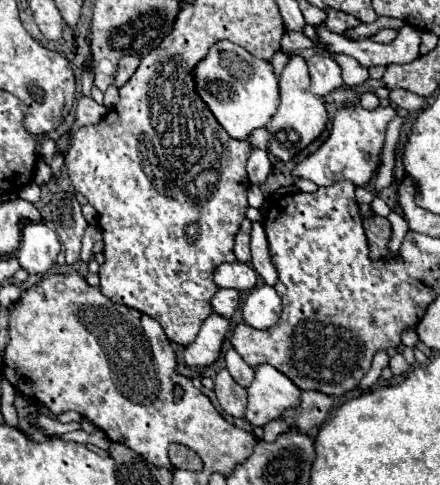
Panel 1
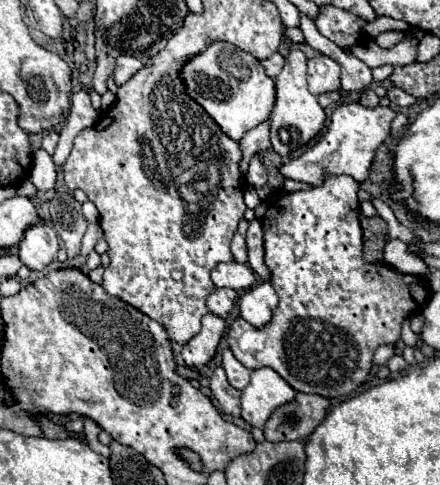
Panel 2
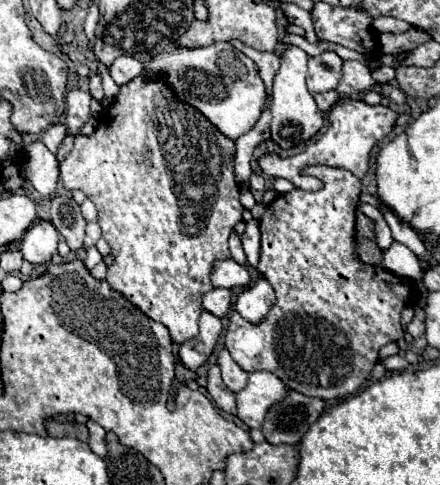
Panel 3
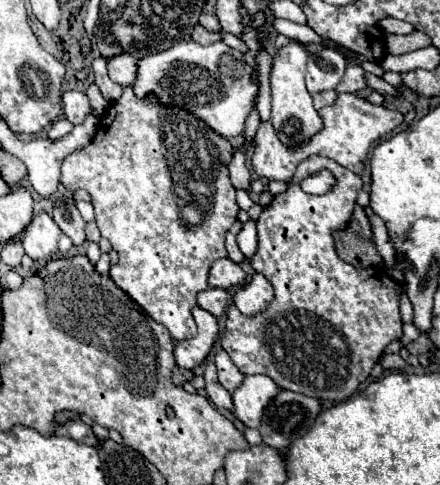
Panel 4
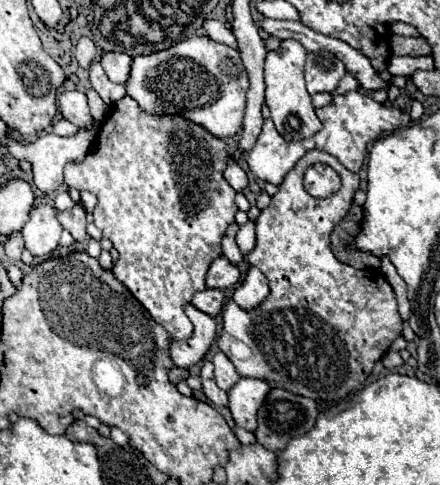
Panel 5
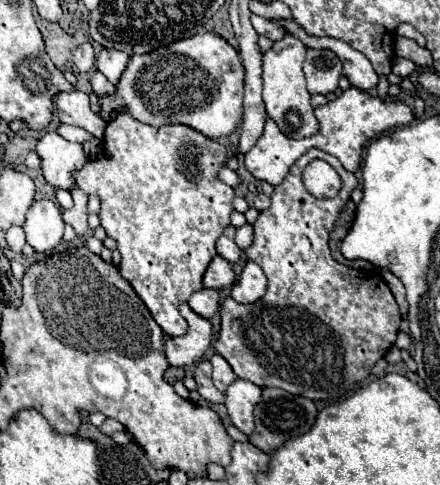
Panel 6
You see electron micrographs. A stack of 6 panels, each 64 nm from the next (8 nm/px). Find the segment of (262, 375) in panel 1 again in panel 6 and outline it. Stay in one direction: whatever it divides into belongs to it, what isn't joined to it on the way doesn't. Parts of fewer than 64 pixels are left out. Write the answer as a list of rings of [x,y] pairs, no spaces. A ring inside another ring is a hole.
[[[234,380],[226,390],[226,408],[232,424],[242,434],[252,434],[254,430],[254,406],[260,400],[260,386],[248,382],[248,380]]]

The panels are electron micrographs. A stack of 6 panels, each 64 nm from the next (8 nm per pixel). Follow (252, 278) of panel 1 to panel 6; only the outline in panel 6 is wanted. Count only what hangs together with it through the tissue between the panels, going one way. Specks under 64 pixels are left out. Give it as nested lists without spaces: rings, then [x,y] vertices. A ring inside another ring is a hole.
[[[214,256],[212,262],[208,264],[204,278],[202,278],[202,288],[224,288],[224,286],[232,286],[236,280],[232,266],[222,258],[222,256]]]

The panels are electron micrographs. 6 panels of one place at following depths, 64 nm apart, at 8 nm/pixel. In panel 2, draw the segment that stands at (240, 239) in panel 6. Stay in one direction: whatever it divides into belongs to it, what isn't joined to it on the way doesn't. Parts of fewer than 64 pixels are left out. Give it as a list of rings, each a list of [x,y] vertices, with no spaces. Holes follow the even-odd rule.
[[[252,220],[246,232],[246,246],[248,246],[248,264],[250,268],[262,278],[270,280],[268,268],[264,268],[264,240],[262,240],[262,224],[260,220]]]

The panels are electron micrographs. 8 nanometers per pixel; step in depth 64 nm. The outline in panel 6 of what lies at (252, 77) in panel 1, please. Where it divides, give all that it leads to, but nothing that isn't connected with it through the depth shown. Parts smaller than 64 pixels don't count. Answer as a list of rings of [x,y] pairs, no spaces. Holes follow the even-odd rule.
[[[200,32],[178,40],[172,46],[132,56],[116,84],[116,92],[98,96],[98,114],[104,122],[128,112],[134,120],[158,128],[184,124],[208,138],[218,140],[228,136],[240,122],[242,92],[244,66],[236,50],[214,32]]]

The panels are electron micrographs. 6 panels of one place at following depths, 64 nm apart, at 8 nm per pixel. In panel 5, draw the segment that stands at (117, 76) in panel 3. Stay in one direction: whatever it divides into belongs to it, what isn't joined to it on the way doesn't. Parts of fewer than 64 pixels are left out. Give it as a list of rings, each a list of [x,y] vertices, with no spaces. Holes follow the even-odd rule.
[[[104,52],[100,56],[100,64],[106,72],[106,76],[116,82],[116,84],[124,84],[128,80],[128,72],[130,72],[130,64],[132,58],[124,52]]]

